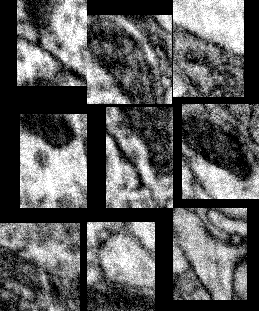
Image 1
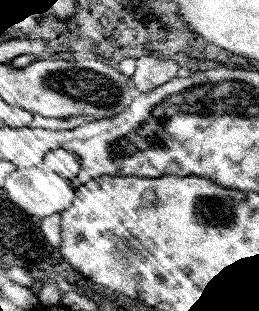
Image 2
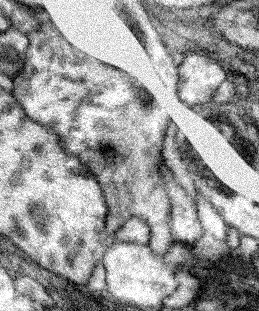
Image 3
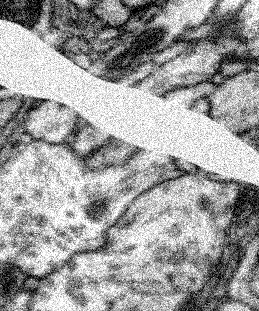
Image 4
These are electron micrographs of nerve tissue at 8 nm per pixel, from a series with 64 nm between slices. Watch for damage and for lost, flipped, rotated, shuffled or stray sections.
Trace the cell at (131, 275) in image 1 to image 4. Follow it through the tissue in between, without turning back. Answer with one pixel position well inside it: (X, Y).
(242, 101)

